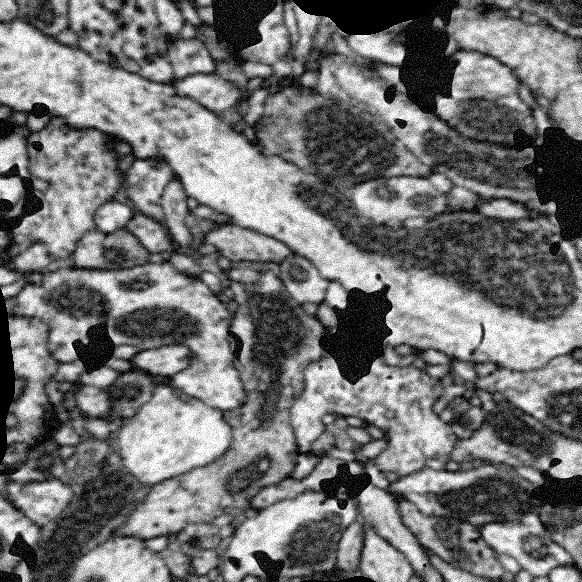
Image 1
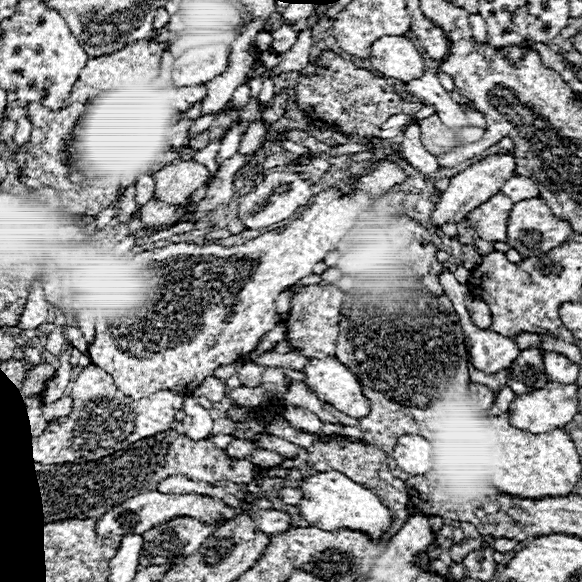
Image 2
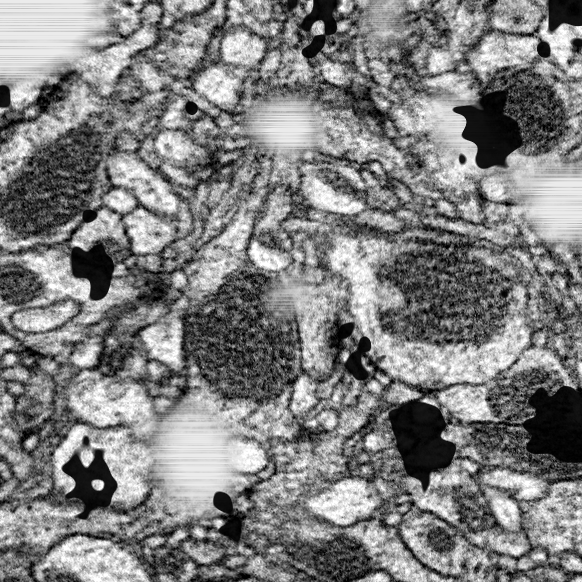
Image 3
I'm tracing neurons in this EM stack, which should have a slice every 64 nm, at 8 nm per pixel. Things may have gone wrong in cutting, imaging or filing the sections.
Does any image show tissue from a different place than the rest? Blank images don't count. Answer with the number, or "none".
none

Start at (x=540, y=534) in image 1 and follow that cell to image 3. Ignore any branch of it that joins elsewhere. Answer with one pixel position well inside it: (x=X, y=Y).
(x=451, y=493)

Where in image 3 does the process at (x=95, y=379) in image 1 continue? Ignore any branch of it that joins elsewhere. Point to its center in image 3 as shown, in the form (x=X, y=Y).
(x=87, y=352)

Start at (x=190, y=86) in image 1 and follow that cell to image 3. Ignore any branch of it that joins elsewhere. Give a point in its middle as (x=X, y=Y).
(x=243, y=46)

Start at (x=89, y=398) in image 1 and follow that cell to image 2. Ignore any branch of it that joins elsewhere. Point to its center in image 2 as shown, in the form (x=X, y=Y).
(x=552, y=408)

